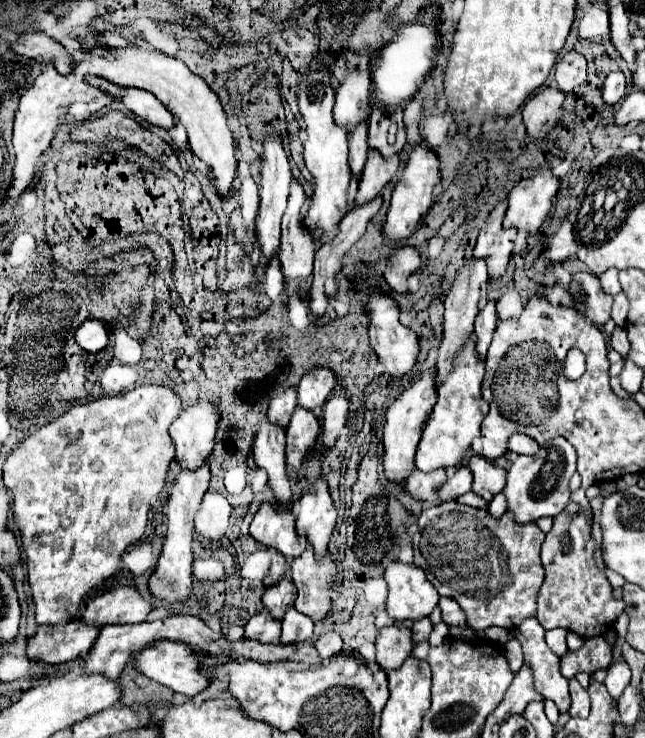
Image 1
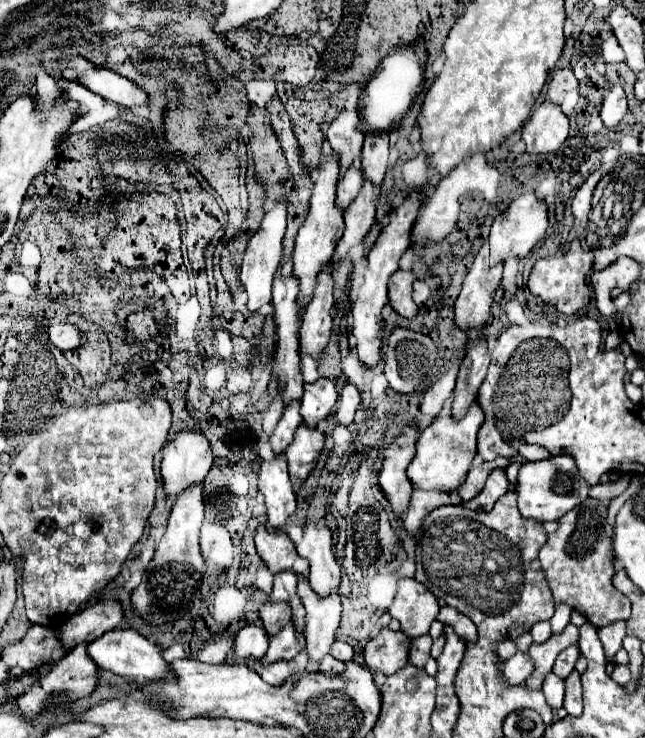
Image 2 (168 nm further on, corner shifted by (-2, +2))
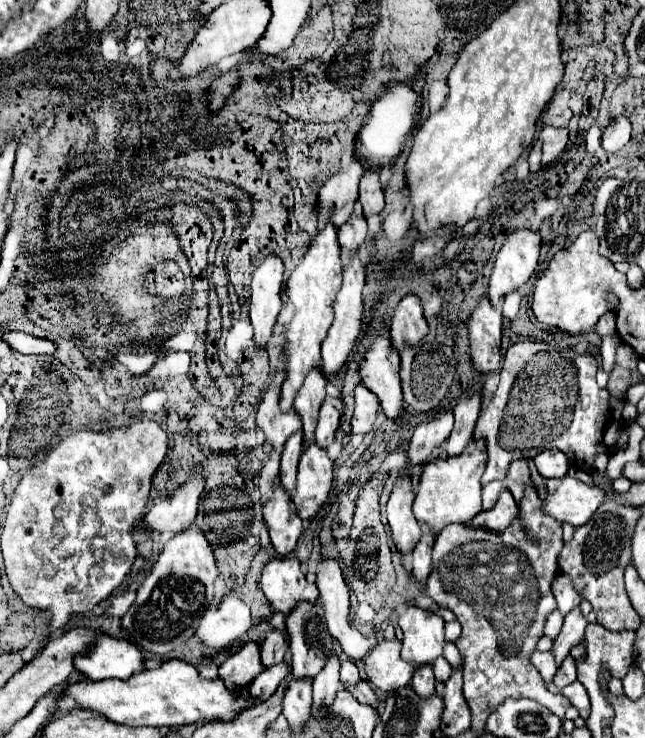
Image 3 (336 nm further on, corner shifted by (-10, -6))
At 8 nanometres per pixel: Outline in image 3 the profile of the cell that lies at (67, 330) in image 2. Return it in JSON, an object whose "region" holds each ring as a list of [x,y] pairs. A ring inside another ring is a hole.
{"region":[[[7,333],[3,339],[9,343],[11,349],[25,355],[55,355],[57,351],[57,345],[53,341],[29,333]]]}

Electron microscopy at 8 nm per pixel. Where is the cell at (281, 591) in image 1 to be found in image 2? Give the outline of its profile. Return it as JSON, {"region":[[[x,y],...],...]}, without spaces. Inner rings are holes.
{"region":[[[267,601],[261,607],[259,617],[263,621],[263,627],[265,627],[267,635],[273,637],[291,621],[291,607],[287,607],[287,603],[271,603],[271,601]]]}

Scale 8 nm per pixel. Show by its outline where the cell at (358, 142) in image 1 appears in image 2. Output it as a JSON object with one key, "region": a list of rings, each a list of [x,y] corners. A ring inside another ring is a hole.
{"region":[[[353,163],[347,171],[347,175],[339,181],[337,185],[337,199],[335,205],[341,209],[341,213],[345,213],[349,209],[349,205],[353,203],[355,195],[359,193],[363,185],[363,171],[359,171],[359,163]]]}

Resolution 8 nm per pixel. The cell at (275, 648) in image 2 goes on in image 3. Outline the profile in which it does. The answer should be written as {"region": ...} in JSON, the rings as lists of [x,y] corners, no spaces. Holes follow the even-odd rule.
{"region":[[[283,661],[283,663],[277,663],[275,667],[267,667],[251,685],[249,685],[249,693],[253,695],[253,699],[257,701],[265,701],[269,699],[279,683],[291,673],[291,661]]]}

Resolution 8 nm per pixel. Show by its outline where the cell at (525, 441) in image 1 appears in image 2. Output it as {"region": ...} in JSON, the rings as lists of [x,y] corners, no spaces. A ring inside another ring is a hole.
{"region":[[[523,445],[523,447],[519,447],[519,455],[525,461],[543,461],[543,459],[549,457],[547,449],[539,447],[539,445]]]}

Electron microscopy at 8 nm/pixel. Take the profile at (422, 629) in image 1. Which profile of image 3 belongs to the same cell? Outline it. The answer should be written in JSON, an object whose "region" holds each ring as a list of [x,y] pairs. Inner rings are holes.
{"region":[[[433,665],[427,667],[417,667],[415,675],[411,679],[411,687],[417,691],[421,697],[429,697],[435,693],[435,677],[433,677]]]}

